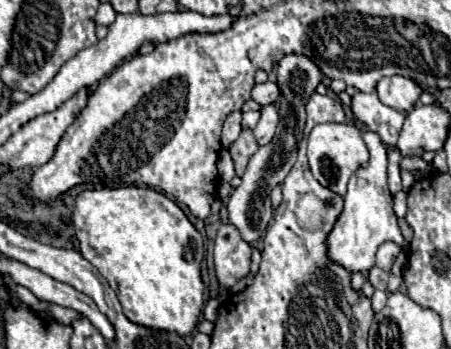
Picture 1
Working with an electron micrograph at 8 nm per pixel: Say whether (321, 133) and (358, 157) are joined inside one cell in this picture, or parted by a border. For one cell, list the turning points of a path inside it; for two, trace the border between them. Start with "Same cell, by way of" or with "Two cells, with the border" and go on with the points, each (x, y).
Same cell, by way of (339, 154)

